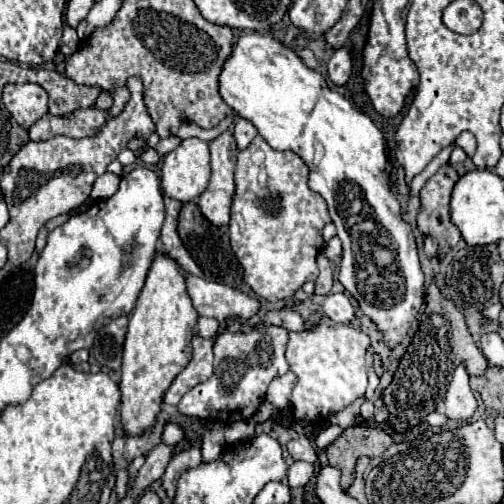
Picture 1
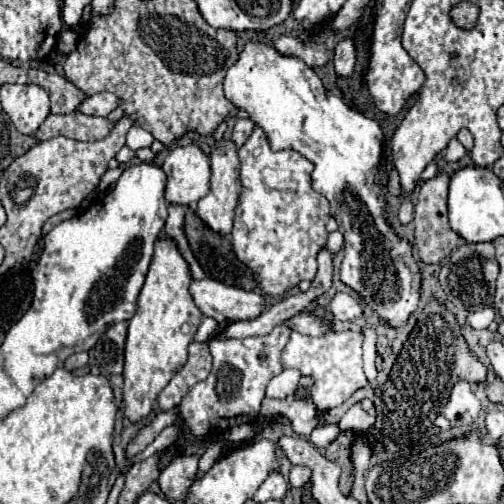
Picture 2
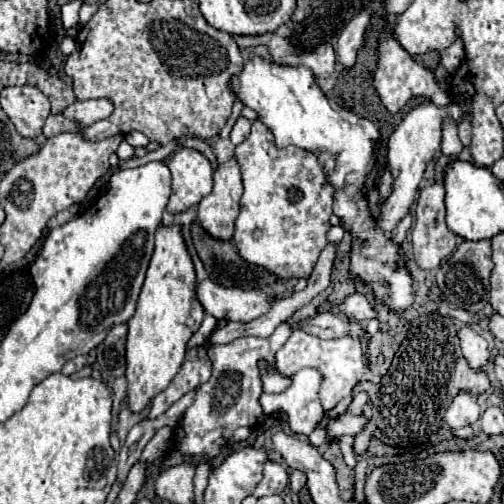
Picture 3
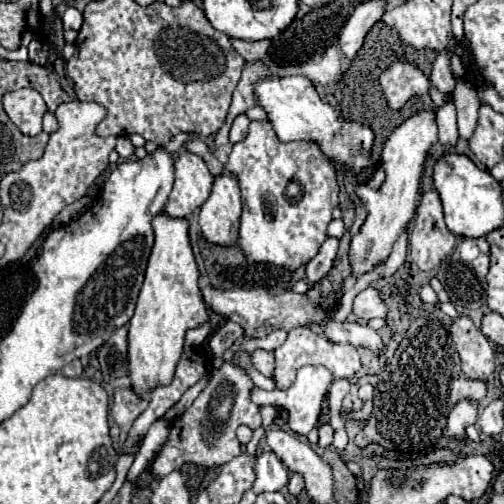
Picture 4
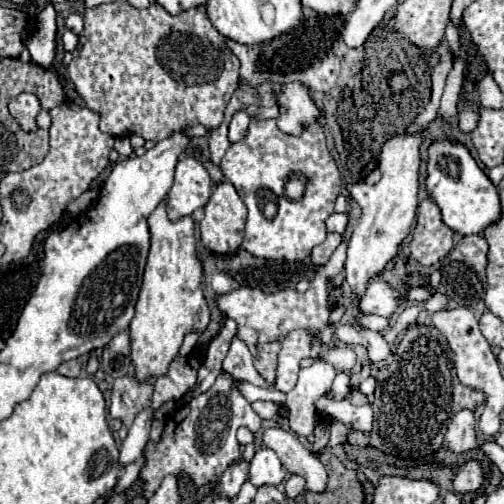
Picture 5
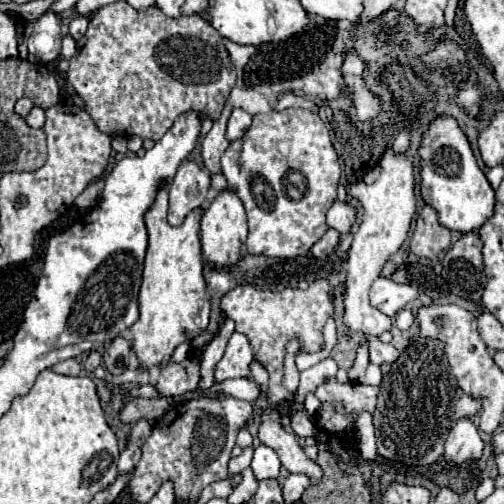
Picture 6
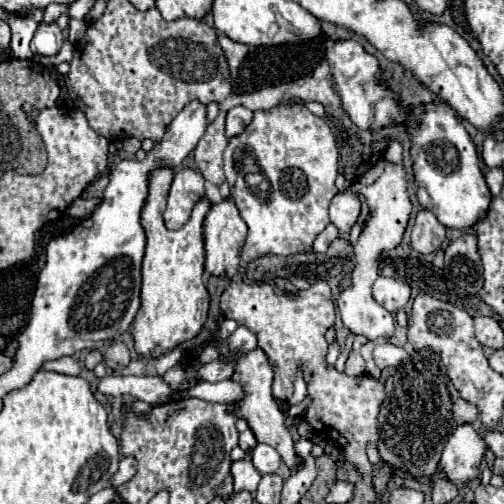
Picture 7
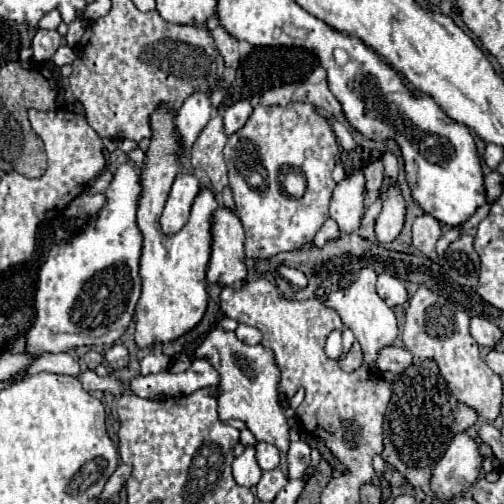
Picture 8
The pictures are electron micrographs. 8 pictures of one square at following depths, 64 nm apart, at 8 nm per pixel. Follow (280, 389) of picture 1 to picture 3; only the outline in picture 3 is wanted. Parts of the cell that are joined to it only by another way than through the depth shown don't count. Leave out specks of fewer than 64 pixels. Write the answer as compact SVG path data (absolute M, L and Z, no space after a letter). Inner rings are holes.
M272 372L262 378L262 384L264 384L264 392L280 394L288 388L288 384L292 384L292 376L280 376L278 372Z

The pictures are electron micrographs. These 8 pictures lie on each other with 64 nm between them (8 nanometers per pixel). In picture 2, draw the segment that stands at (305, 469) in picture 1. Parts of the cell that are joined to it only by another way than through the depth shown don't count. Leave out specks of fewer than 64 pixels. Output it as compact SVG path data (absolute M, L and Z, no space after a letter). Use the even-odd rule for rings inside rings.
M292 466L292 470L290 470L290 486L302 488L310 480L310 474L312 472L308 472L308 468L304 468L304 466Z

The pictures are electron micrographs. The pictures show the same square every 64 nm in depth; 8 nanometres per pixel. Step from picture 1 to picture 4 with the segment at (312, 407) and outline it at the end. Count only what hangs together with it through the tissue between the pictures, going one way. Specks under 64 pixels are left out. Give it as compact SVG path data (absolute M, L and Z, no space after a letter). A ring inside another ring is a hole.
M298 326L294 330L288 332L286 342L274 352L276 356L276 372L274 372L274 380L278 382L278 386L284 388L284 384L292 384L298 368L306 366L306 364L322 364L324 368L328 368L332 372L332 378L344 378L344 380L354 380L356 374L360 372L360 354L358 348L354 344L344 344L344 342L330 342L326 338L322 338L314 328L310 326Z

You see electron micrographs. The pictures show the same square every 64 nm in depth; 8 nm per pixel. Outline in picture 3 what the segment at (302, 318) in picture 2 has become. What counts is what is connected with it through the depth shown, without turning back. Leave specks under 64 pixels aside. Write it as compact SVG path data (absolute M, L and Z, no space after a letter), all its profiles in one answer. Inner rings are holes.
M316 314L314 318L304 318L298 324L300 330L318 336L318 338L338 338L338 336L352 336L352 338L362 338L364 328L356 322L344 322L336 314Z

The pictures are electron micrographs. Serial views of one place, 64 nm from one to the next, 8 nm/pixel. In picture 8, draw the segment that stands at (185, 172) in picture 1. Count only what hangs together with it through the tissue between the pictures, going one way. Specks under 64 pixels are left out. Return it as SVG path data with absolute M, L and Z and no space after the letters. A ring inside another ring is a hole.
M178 174L176 176L170 196L166 200L164 212L162 212L162 218L160 218L162 230L166 234L178 232L188 222L190 206L200 190L202 190L202 184L194 174Z

